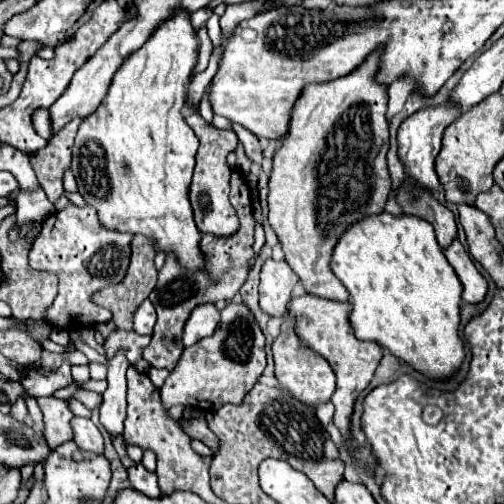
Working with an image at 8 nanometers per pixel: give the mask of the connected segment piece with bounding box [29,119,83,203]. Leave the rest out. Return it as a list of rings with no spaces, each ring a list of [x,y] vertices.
[[[73,119],[57,135],[53,135],[43,149],[29,155],[35,175],[41,181],[41,187],[45,189],[51,203],[63,195],[63,173],[71,165],[71,149],[81,121],[83,119]]]

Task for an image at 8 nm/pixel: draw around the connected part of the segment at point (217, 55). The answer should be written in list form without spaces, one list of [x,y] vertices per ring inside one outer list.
[[[223,51],[213,52],[210,57],[208,67],[201,73],[198,73],[193,77],[189,85],[189,99],[187,106],[194,111],[198,111],[199,103],[205,92],[205,89],[216,74],[219,63],[221,63],[221,57],[223,57]]]

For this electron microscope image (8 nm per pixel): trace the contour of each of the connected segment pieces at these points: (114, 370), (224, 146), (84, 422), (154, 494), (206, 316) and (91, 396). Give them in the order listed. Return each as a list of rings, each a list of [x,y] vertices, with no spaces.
[[[115,355],[115,359],[109,361],[109,373],[107,373],[107,391],[103,393],[103,403],[99,407],[99,421],[107,429],[111,437],[123,435],[123,421],[125,421],[125,371],[129,363],[123,359],[123,355]]]
[[[197,113],[189,115],[185,121],[193,129],[195,137],[199,139],[197,165],[195,165],[195,175],[191,181],[191,207],[195,213],[195,225],[199,227],[201,233],[209,233],[215,237],[231,237],[239,229],[239,219],[235,215],[235,209],[229,203],[231,169],[225,165],[225,157],[237,145],[237,137],[231,129],[215,129]]]
[[[73,417],[71,427],[73,427],[73,431],[75,431],[73,441],[75,441],[81,449],[91,451],[91,453],[97,453],[97,455],[103,455],[103,435],[101,435],[101,431],[97,429],[97,425],[95,425],[91,419]]]
[[[133,465],[131,469],[127,469],[127,473],[129,473],[129,479],[131,479],[133,487],[135,487],[139,493],[143,493],[143,495],[147,495],[147,497],[151,497],[151,499],[163,497],[161,489],[159,489],[159,485],[157,485],[157,475],[155,475],[155,473],[147,471],[143,465]]]
[[[205,303],[195,307],[195,311],[191,313],[191,319],[185,323],[185,333],[183,333],[185,347],[191,347],[203,337],[213,335],[217,323],[219,323],[219,309],[215,305]]]
[[[75,391],[71,397],[73,397],[73,399],[77,399],[77,401],[81,401],[87,409],[95,409],[95,407],[99,407],[99,395],[97,395],[97,393]]]

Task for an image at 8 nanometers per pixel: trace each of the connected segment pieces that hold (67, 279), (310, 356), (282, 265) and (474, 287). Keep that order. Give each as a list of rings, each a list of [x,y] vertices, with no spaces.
[[[69,205],[51,213],[43,221],[39,239],[35,239],[28,254],[29,265],[34,269],[53,271],[59,277],[59,295],[53,307],[47,311],[47,321],[55,327],[89,327],[95,323],[107,323],[111,311],[91,301],[91,295],[107,285],[119,283],[131,261],[131,233],[109,231],[101,227],[97,209],[91,205]]]
[[[285,317],[281,325],[281,335],[273,341],[273,359],[275,359],[275,377],[277,381],[289,389],[291,395],[297,395],[299,401],[307,405],[317,405],[321,401],[329,401],[335,391],[335,373],[325,357],[307,349],[299,335],[295,333],[295,317]]]
[[[267,259],[261,269],[261,285],[259,285],[259,305],[271,317],[287,315],[287,303],[291,299],[293,285],[299,277],[287,265],[287,261]]]
[[[455,239],[455,243],[451,243],[451,247],[445,251],[445,257],[463,283],[463,299],[471,305],[483,303],[485,295],[487,295],[487,287],[489,287],[487,279],[479,273],[471,255],[465,251],[465,247],[459,243],[459,239]]]

